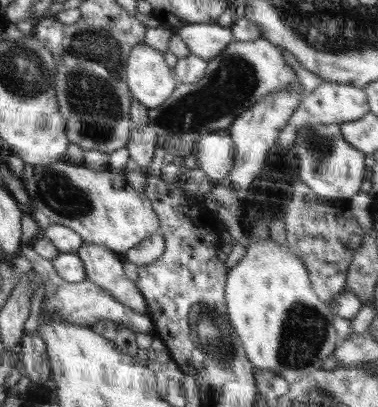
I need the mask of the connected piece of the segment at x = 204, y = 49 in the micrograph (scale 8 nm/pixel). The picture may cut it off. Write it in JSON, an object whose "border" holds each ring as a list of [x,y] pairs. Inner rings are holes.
{"border":[[[197,23],[187,25],[176,31],[177,35],[188,45],[192,55],[204,59],[214,58],[230,42],[234,41],[231,28],[218,23]]]}

